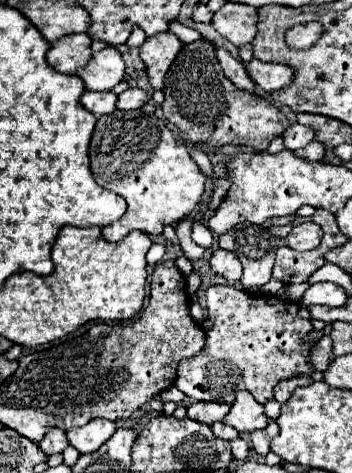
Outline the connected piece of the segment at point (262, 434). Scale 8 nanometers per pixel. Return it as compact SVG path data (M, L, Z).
M270 421L270 425L262 431L254 431L250 435L252 439L252 449L258 453L258 455L268 455L270 451L270 441L278 435L278 423L276 421Z

